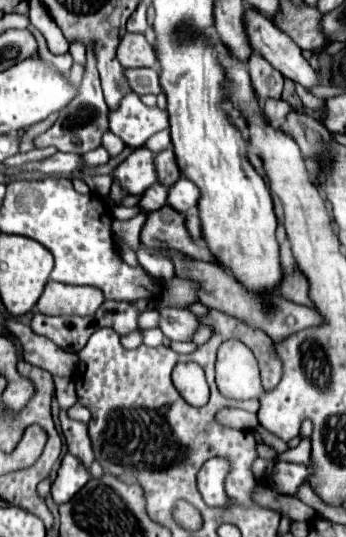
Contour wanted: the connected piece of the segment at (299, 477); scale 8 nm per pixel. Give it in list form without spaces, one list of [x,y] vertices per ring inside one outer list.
[[[278,462],[272,472],[272,486],[278,494],[290,494],[294,496],[302,482],[308,478],[308,468],[304,464],[290,464],[290,462]]]

